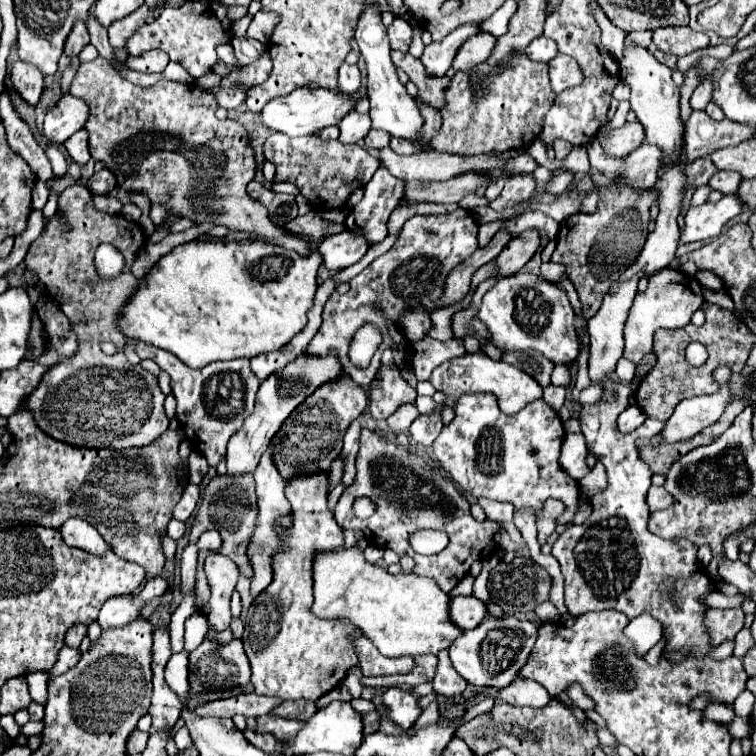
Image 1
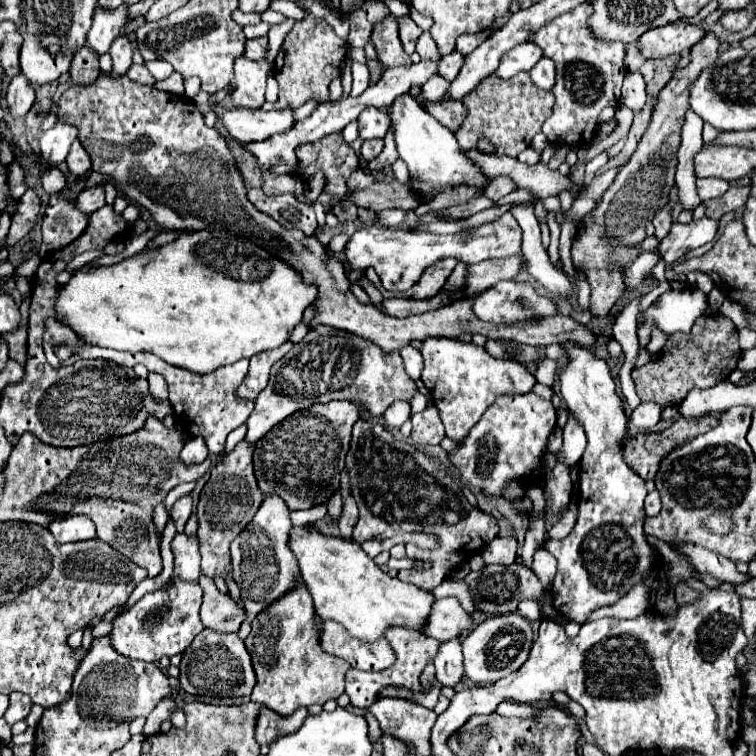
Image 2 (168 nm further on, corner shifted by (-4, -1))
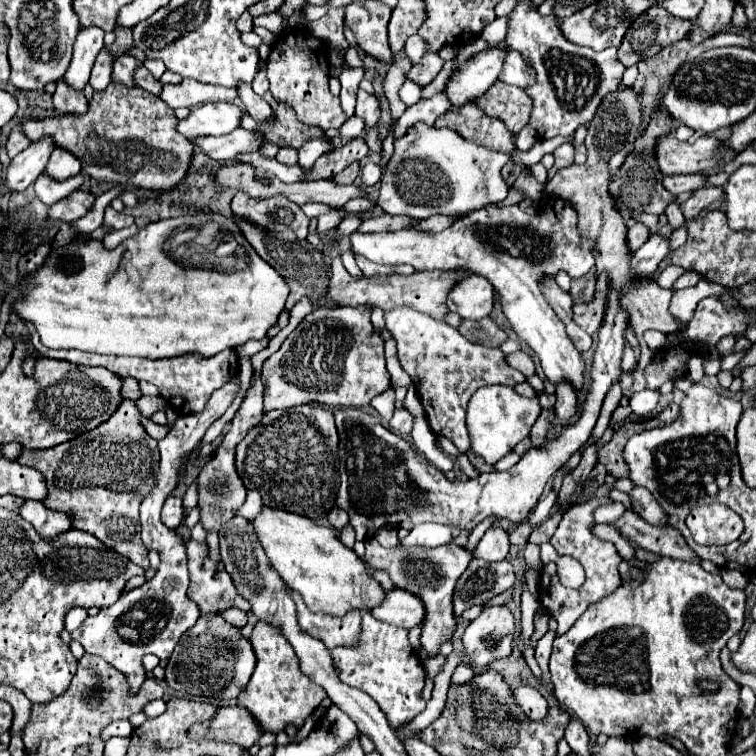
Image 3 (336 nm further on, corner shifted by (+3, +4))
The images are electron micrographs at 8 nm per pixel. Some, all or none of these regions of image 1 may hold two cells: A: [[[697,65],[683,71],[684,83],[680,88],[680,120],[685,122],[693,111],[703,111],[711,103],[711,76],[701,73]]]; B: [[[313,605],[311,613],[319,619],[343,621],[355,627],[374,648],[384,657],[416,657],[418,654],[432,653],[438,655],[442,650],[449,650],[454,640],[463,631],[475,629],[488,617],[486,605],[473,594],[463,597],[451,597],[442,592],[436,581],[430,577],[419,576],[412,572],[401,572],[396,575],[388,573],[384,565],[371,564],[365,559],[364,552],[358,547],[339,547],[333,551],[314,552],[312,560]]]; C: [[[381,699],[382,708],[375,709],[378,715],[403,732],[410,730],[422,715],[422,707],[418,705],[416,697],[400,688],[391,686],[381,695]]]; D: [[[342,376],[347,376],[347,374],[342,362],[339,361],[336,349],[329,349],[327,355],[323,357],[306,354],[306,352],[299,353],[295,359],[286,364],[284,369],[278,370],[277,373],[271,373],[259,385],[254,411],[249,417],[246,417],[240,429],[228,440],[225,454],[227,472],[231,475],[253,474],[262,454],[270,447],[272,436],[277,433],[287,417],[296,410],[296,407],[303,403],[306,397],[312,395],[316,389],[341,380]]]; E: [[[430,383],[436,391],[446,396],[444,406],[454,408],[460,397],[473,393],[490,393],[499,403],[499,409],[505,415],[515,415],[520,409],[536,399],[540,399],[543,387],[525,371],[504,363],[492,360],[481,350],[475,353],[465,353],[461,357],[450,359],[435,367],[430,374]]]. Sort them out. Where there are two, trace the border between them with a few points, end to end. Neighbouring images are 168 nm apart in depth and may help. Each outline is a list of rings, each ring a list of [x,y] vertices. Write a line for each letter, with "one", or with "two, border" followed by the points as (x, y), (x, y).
A: two, border (708, 75), (689, 96), (688, 102), (692, 111)
B: two, border (451, 597), (446, 612), (449, 615), (449, 620), (462, 631)
C: one
D: one
E: one

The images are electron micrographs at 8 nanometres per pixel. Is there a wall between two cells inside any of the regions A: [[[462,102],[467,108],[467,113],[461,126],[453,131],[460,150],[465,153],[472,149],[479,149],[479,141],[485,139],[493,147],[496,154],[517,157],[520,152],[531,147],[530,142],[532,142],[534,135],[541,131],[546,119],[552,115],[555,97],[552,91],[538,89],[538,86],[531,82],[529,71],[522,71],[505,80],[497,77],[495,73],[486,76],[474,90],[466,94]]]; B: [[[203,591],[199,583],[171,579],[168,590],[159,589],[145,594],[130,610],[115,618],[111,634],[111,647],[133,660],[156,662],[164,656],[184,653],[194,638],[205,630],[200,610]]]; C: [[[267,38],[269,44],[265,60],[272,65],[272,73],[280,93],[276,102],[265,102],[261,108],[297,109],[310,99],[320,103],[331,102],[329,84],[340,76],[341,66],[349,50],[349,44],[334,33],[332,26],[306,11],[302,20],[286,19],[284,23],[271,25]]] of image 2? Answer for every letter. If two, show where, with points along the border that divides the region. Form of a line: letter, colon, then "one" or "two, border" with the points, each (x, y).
A: one
B: one
C: two, border (295, 21), (283, 39), (272, 66)

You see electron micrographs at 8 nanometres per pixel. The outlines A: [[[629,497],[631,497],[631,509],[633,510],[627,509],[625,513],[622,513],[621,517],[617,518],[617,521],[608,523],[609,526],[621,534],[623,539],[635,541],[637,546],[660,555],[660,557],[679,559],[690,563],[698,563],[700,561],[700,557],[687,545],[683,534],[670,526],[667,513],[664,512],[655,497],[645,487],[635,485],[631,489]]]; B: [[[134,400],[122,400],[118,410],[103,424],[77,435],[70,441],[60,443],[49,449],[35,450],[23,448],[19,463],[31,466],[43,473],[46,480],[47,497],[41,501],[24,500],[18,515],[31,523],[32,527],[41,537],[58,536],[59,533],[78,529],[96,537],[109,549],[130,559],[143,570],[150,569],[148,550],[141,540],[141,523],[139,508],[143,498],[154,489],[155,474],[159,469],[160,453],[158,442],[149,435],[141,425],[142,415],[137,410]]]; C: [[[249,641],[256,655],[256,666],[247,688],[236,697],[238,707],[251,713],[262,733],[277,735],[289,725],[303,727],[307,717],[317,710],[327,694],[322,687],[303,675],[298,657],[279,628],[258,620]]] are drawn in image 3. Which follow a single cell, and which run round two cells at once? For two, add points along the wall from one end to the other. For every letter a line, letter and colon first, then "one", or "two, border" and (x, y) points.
A: two, border (631, 510), (634, 510), (650, 524), (661, 527), (669, 526)
B: two, border (41, 502), (52, 510), (64, 512), (69, 517), (72, 527)
C: one

